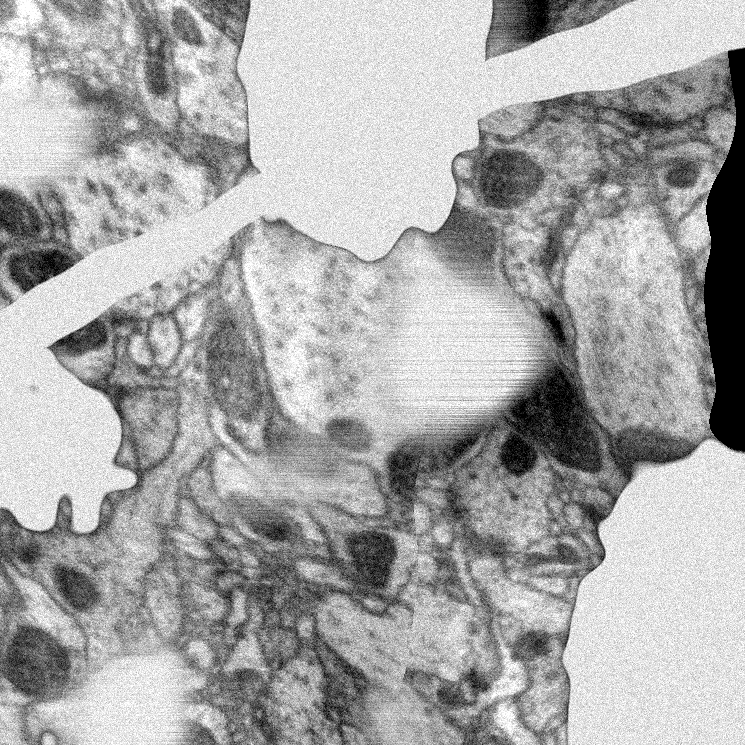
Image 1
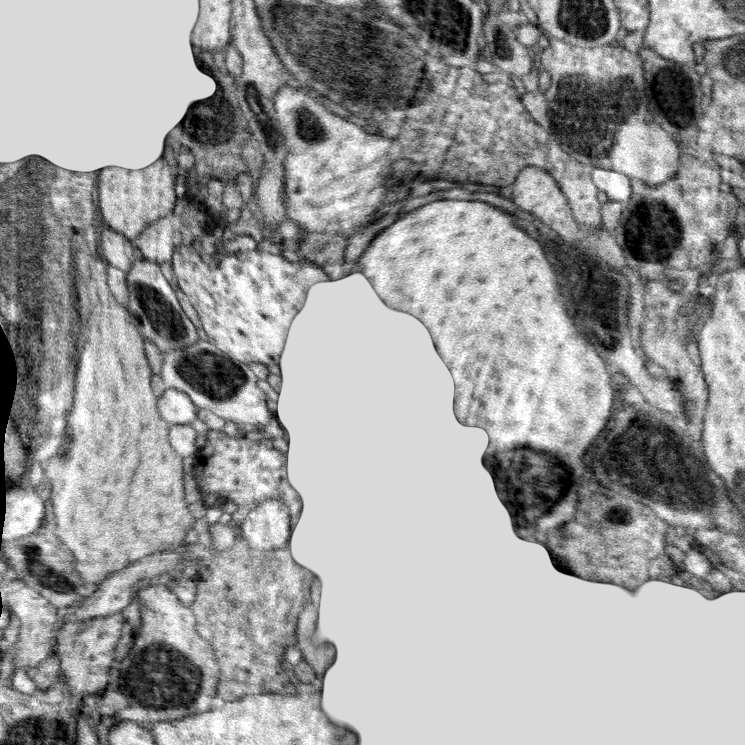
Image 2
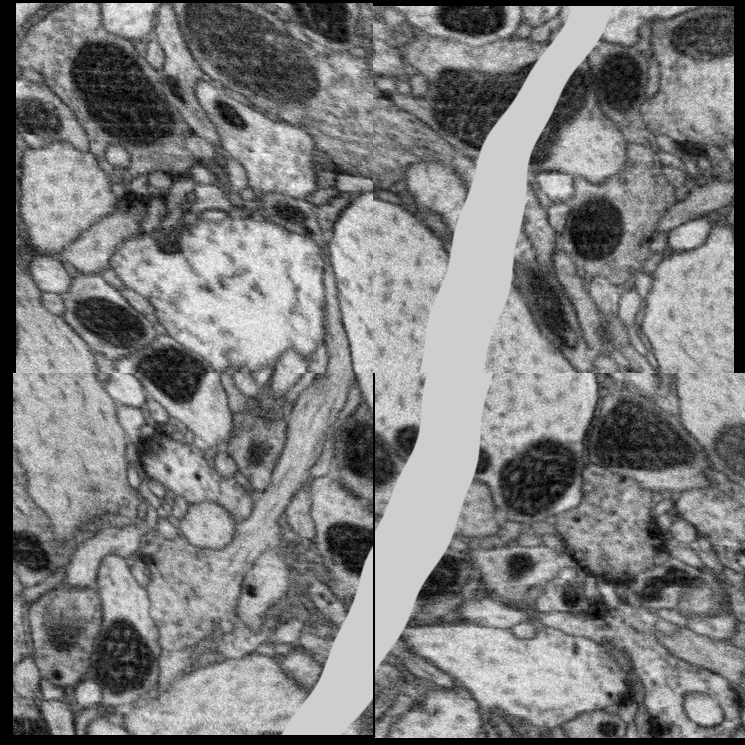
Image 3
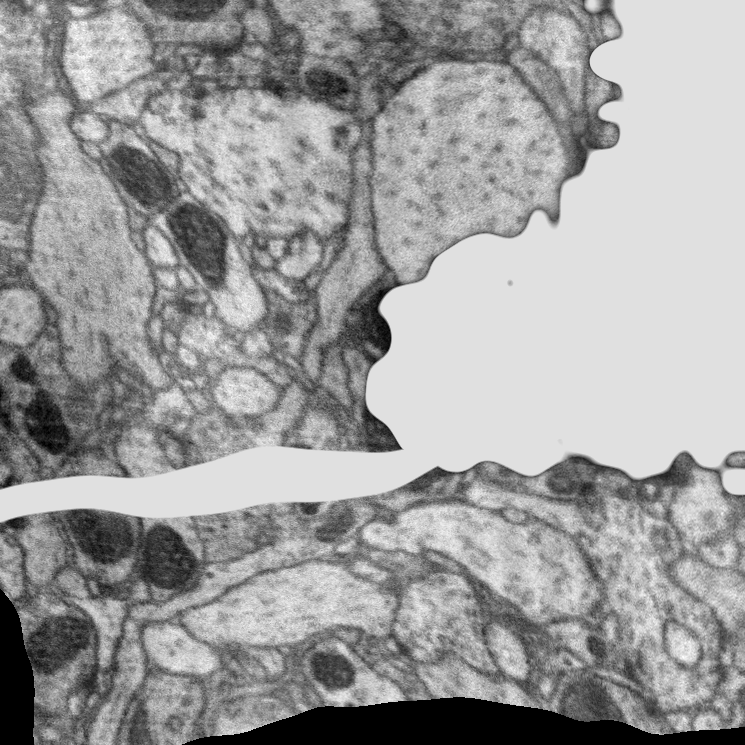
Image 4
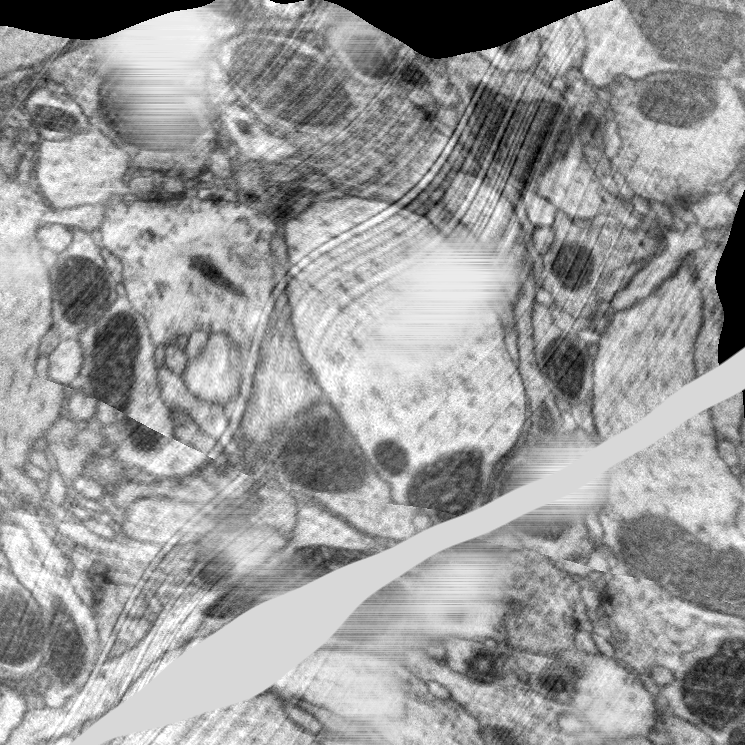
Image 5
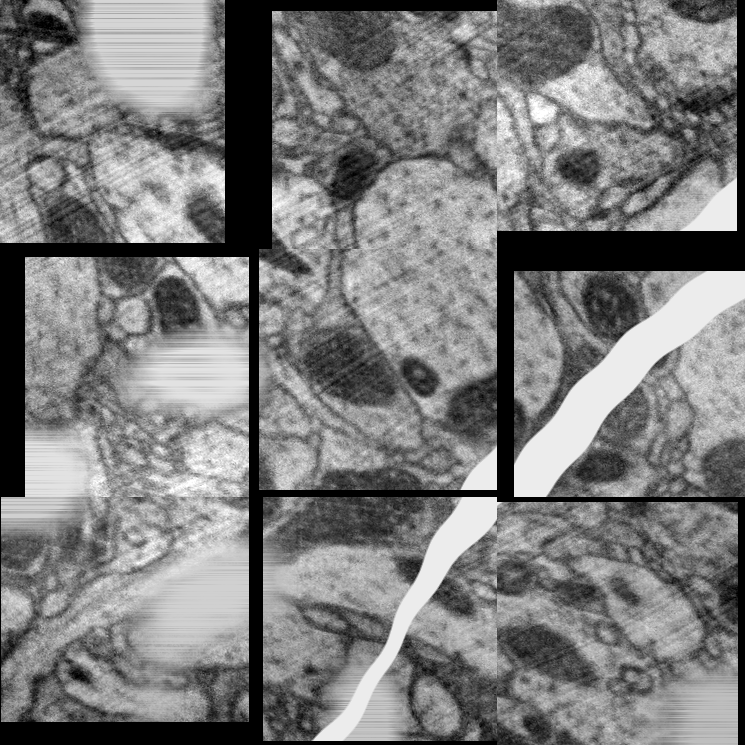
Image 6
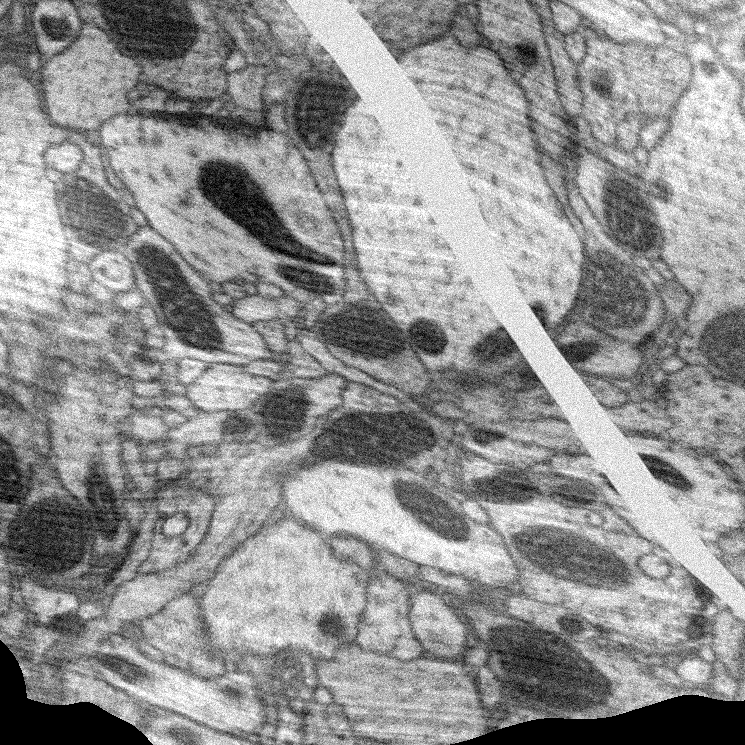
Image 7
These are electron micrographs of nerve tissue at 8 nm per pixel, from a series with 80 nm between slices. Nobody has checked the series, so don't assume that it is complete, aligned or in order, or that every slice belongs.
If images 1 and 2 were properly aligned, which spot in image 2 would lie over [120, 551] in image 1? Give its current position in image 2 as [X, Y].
[284, 581]

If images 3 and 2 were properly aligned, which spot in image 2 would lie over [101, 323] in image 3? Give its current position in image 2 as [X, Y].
[157, 318]

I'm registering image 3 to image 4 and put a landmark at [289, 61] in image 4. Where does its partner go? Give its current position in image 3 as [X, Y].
[248, 191]

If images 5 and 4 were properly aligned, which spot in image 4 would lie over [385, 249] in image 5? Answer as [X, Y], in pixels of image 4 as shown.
[467, 115]

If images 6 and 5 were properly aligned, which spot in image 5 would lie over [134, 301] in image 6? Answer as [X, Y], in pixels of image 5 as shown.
[76, 345]

